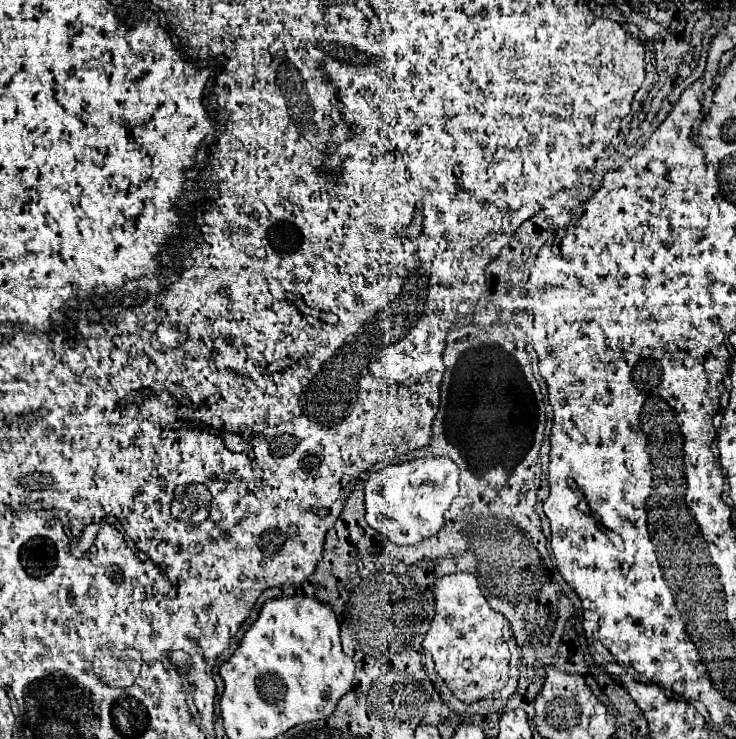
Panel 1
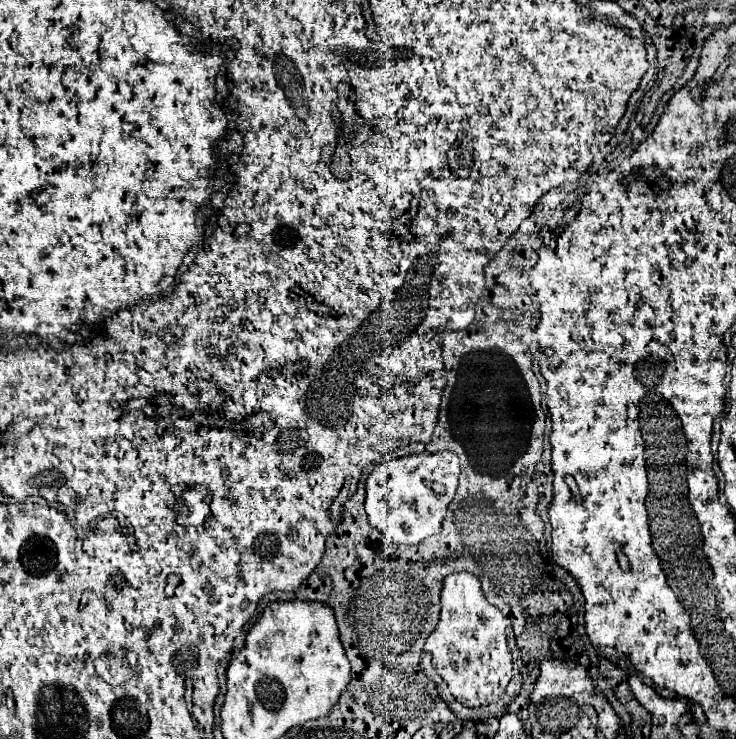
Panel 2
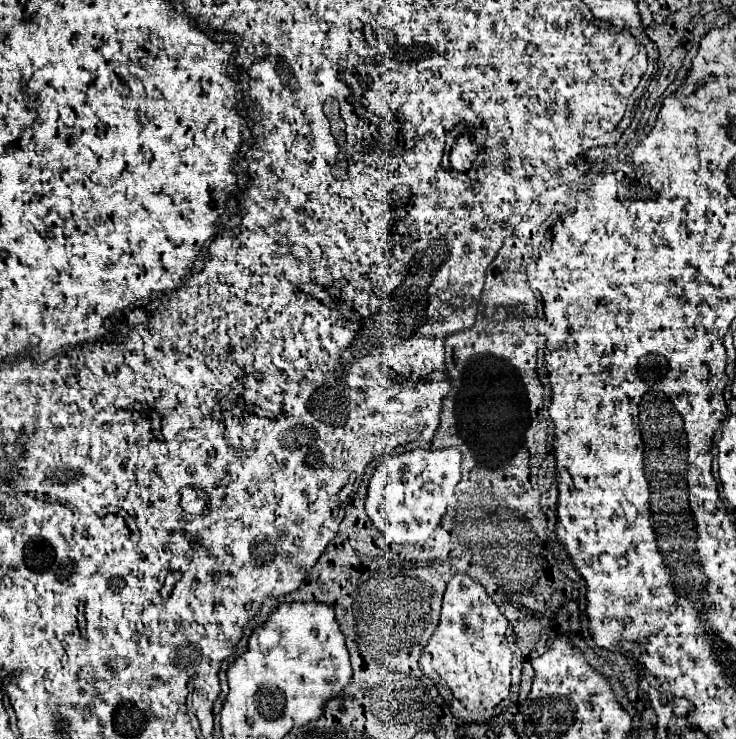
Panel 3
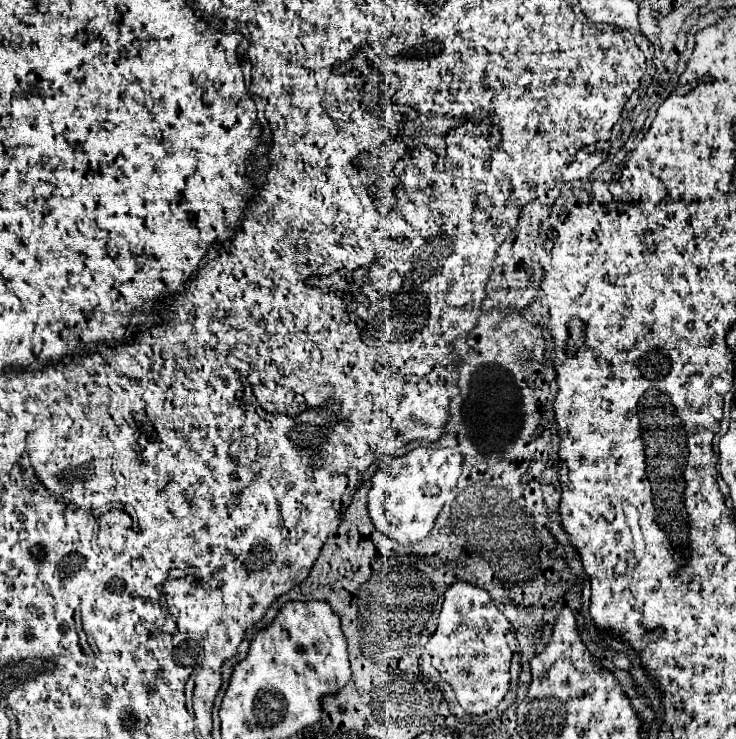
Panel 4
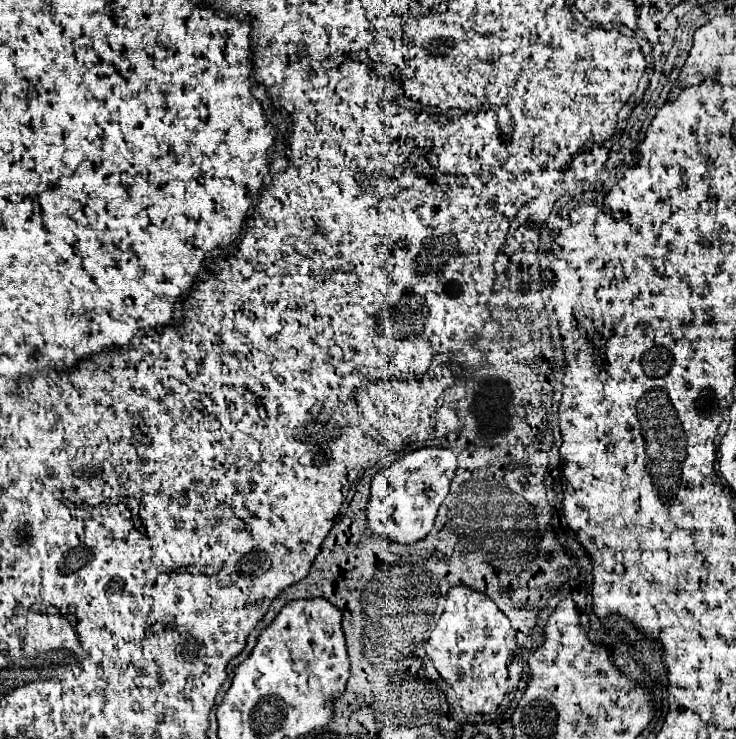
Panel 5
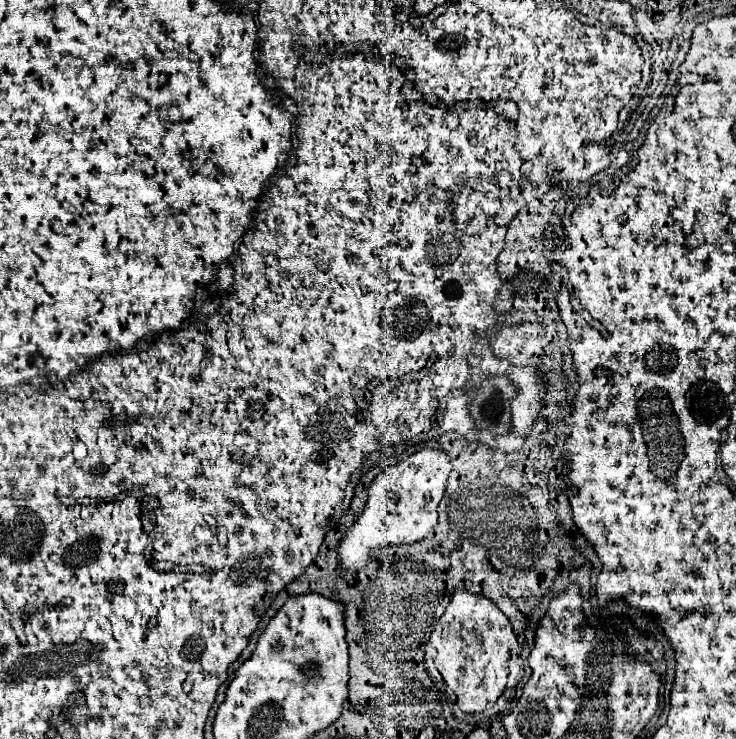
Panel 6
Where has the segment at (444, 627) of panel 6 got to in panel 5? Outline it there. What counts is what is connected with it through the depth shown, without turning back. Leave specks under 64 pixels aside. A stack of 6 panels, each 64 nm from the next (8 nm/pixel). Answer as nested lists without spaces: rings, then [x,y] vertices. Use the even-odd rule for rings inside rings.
[[[454,586],[448,592],[444,614],[426,642],[426,654],[440,676],[450,676],[448,680],[454,684],[466,714],[488,714],[500,706],[508,690],[506,668],[514,656],[508,646],[510,638],[516,638],[510,620],[488,596],[466,586]]]

